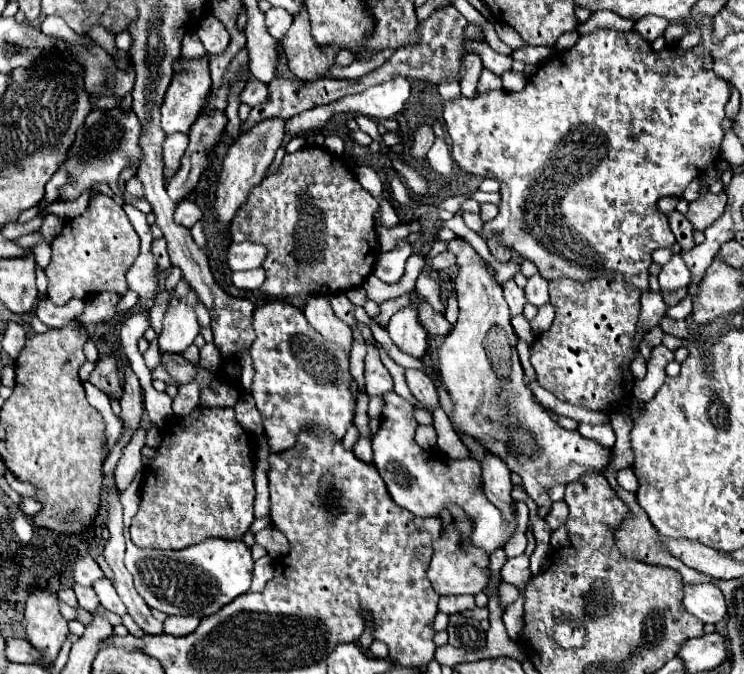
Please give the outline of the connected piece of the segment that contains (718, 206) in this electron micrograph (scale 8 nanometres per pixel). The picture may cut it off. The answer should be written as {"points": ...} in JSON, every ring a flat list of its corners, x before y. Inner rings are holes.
{"points":[[706,193,702,195,698,201,690,203,688,207,688,221,694,225,694,229,704,231,706,227,710,227,722,213,726,207,726,195,724,193]]}

